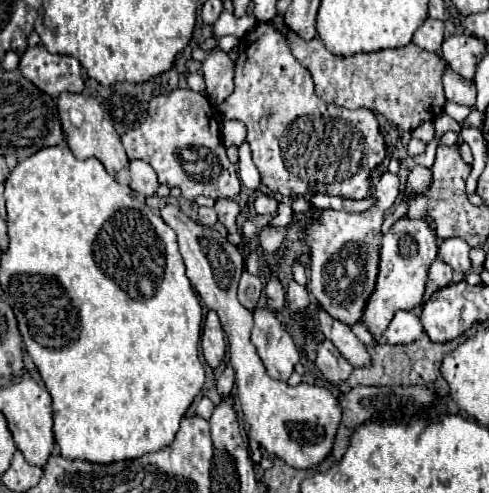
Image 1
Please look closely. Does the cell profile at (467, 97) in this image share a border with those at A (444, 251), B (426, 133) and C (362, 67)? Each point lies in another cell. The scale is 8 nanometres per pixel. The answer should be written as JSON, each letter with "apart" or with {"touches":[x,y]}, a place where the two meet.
{"A":"apart","B":"apart","C":{"touches":[442,80]}}

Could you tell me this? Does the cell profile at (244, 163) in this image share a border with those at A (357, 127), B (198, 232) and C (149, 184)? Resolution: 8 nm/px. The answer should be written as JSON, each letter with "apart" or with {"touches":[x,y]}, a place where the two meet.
{"A":{"touches":[253,161]},"B":"apart","C":"apart"}

